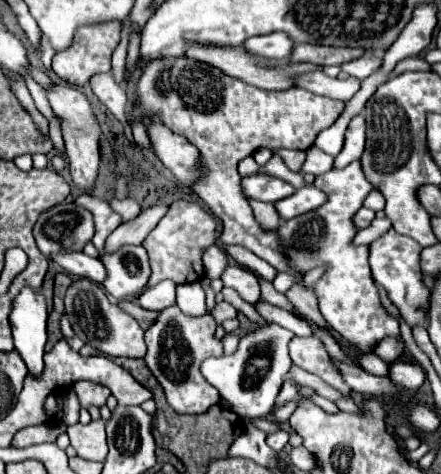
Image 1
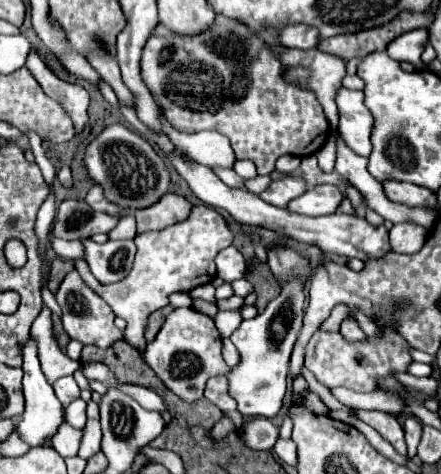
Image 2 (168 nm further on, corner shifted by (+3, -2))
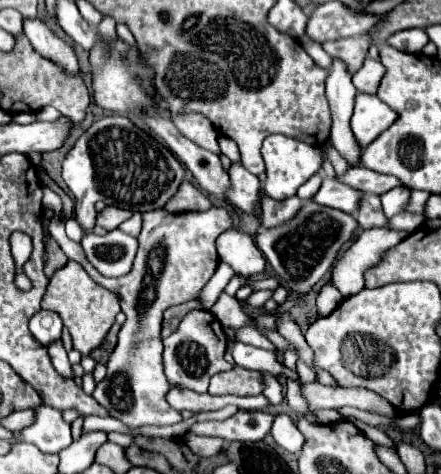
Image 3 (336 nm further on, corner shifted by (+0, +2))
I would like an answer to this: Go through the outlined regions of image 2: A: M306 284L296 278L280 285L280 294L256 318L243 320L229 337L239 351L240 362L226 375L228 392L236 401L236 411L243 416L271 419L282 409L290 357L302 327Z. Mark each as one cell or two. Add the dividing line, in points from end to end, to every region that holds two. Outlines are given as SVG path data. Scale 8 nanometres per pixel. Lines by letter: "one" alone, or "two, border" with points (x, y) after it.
A: one

